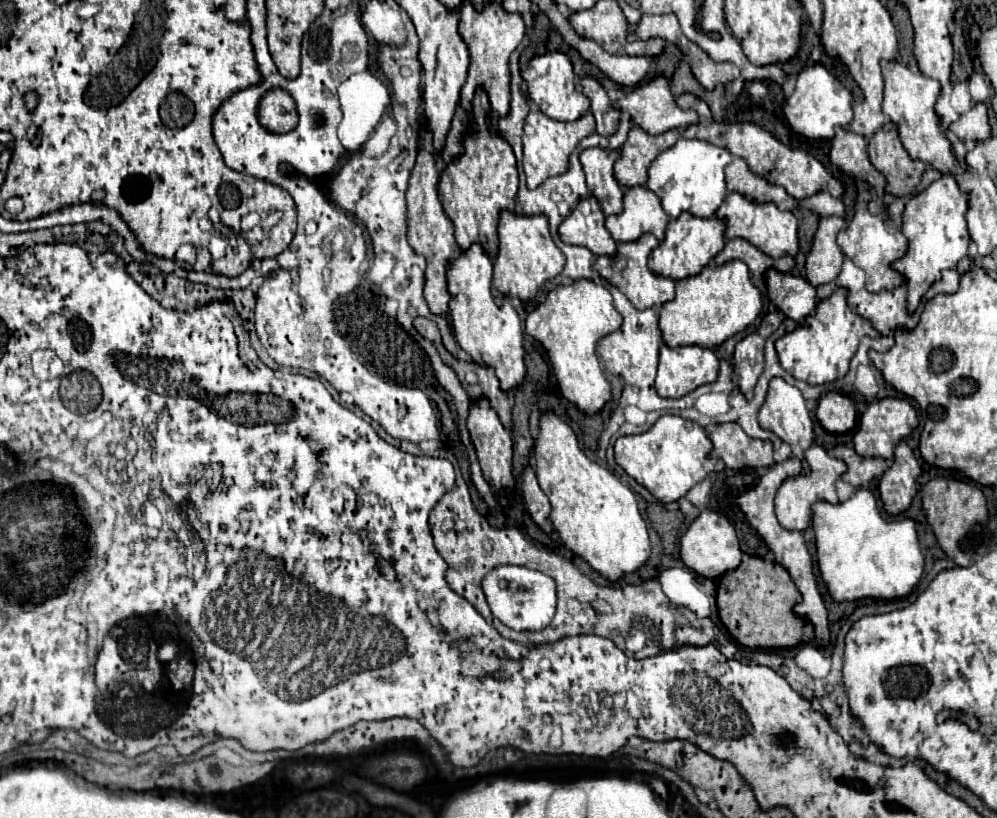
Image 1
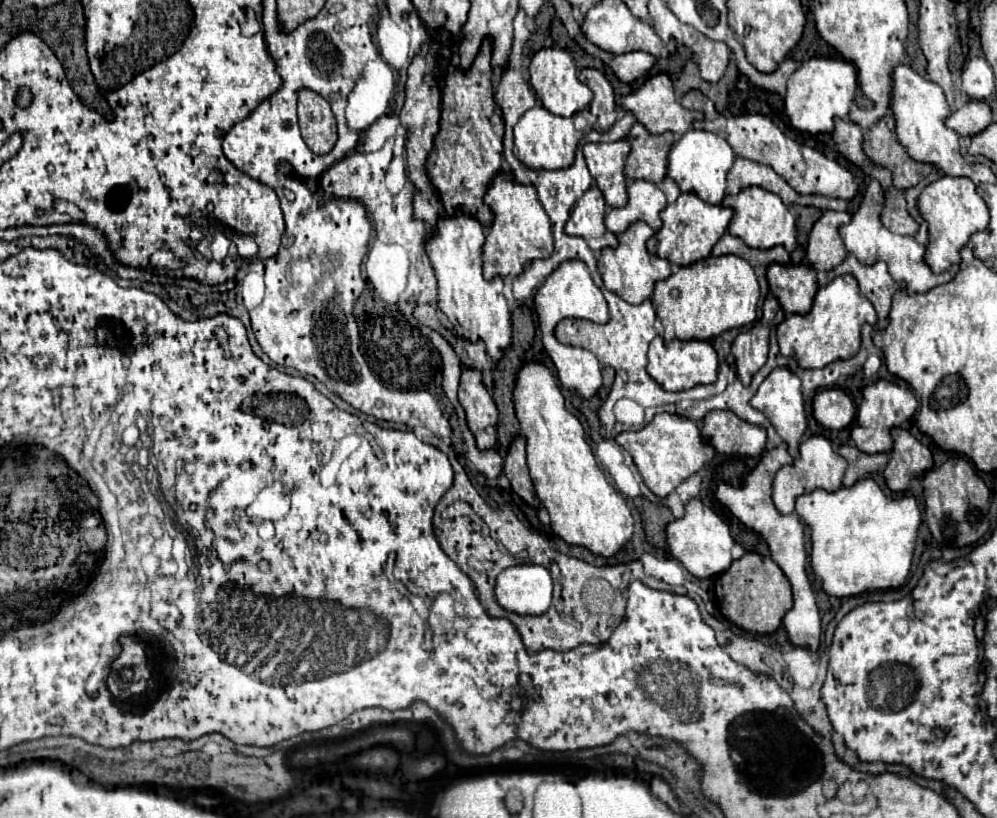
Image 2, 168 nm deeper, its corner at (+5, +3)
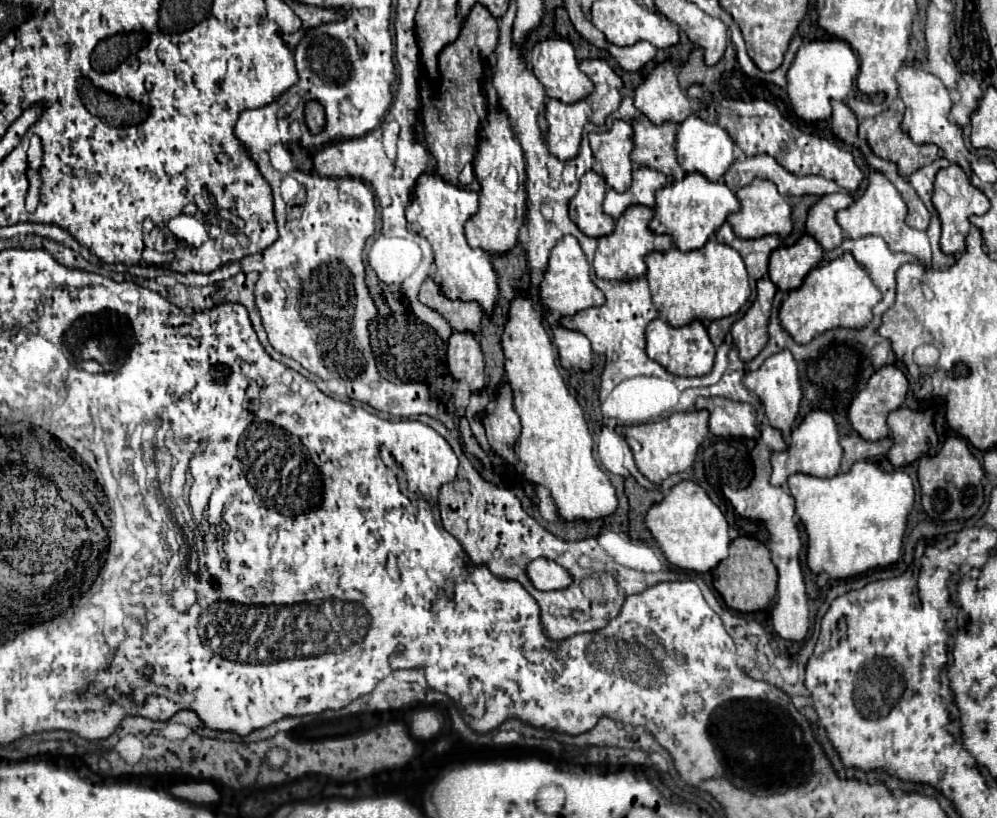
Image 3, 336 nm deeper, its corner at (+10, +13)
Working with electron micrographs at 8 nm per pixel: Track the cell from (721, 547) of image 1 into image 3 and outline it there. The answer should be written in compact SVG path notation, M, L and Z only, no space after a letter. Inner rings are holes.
M692 480L676 484L662 502L654 504L646 514L646 526L668 562L678 568L708 572L728 556L728 522L720 508Z

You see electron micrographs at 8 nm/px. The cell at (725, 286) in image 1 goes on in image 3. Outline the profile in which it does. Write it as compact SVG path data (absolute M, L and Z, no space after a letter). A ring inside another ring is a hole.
M710 238L702 248L690 252L680 252L678 248L670 248L666 254L650 252L646 256L646 266L646 280L658 316L672 326L686 326L692 320L732 316L750 298L748 272L742 256L734 248L720 244L716 238Z

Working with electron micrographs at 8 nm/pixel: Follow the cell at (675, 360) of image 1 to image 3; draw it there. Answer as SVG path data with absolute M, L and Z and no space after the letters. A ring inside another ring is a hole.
M654 318L646 328L646 354L674 376L704 376L714 364L714 344L702 322L694 320L686 326L674 328L662 318Z

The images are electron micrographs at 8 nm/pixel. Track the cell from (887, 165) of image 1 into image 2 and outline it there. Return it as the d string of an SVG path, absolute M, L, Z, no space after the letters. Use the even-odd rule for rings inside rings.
M893 114L883 116L875 126L865 132L863 150L875 166L889 168L893 172L893 186L897 186L897 190L907 190L915 186L933 170L933 164L913 160L899 144Z

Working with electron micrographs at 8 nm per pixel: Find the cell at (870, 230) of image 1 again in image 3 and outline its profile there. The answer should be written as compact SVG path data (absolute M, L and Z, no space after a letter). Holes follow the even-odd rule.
M871 171L868 175L868 186L864 196L858 198L846 210L840 210L836 220L844 232L844 238L880 236L880 238L884 238L884 242L888 244L888 248L892 252L908 252L918 258L918 264L922 264L924 268L930 268L932 250L930 250L930 240L928 240L926 232L906 226L904 218L906 218L906 204L904 204L902 196L898 194L898 190L892 186L892 182L886 176L882 176L880 172Z

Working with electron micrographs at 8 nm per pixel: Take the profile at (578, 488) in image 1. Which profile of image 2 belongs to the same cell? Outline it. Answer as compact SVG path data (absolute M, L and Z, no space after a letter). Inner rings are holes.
M523 362L517 372L513 400L521 432L527 438L529 476L551 516L553 532L565 542L585 546L605 558L619 552L633 536L631 510L597 466L579 418L565 408L565 398L553 372L541 362Z

